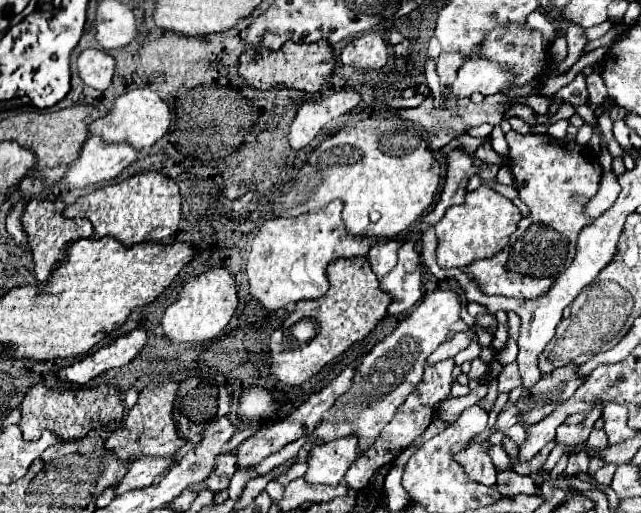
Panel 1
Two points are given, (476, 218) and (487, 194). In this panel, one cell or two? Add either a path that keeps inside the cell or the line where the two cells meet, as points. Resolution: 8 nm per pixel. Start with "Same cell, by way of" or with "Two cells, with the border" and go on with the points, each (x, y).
Same cell, by way of (485, 206)

